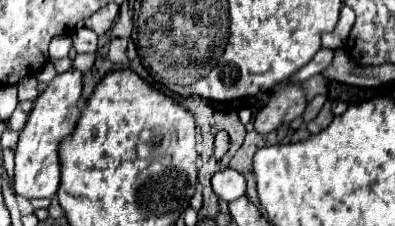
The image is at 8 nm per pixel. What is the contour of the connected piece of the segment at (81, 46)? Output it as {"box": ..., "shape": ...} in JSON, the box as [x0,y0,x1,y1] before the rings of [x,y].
{"box":[73,28,97,52],"shape":[[[81,28],[73,32],[73,48],[77,52],[95,52],[97,50],[97,34],[89,28]]]}

